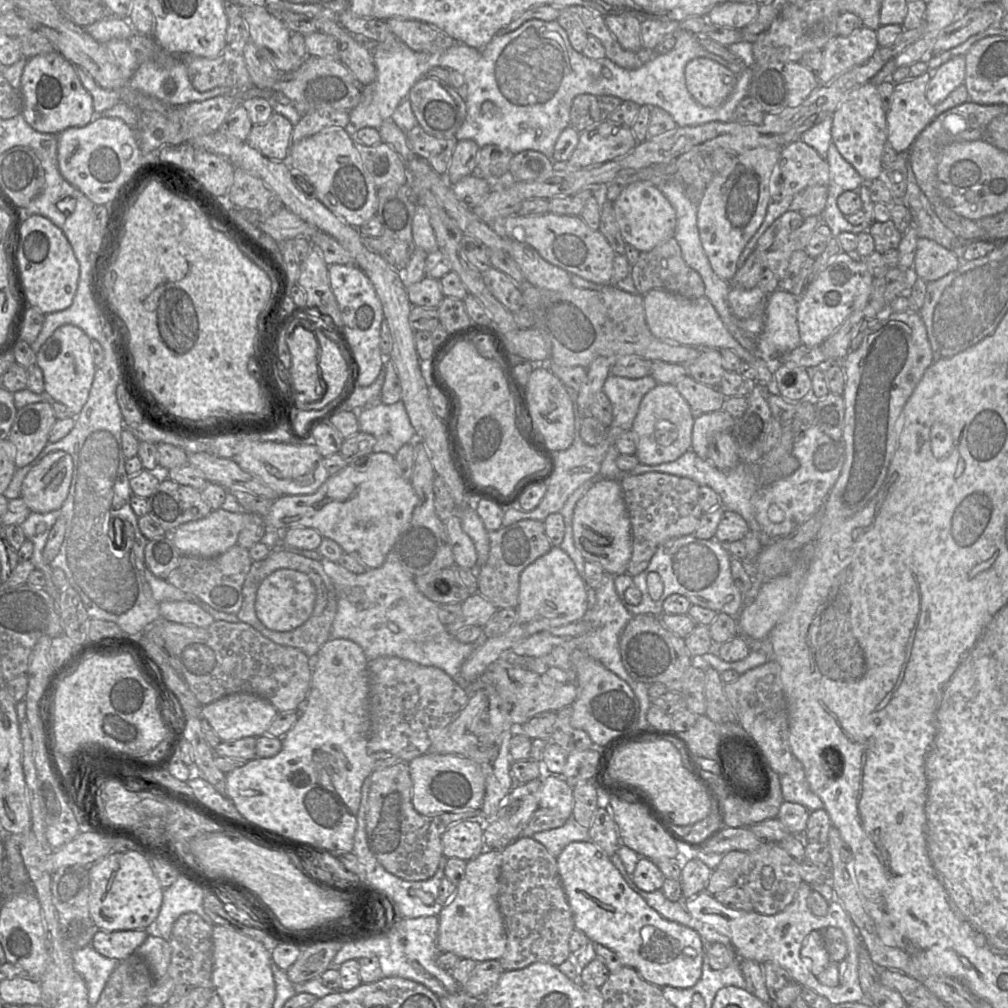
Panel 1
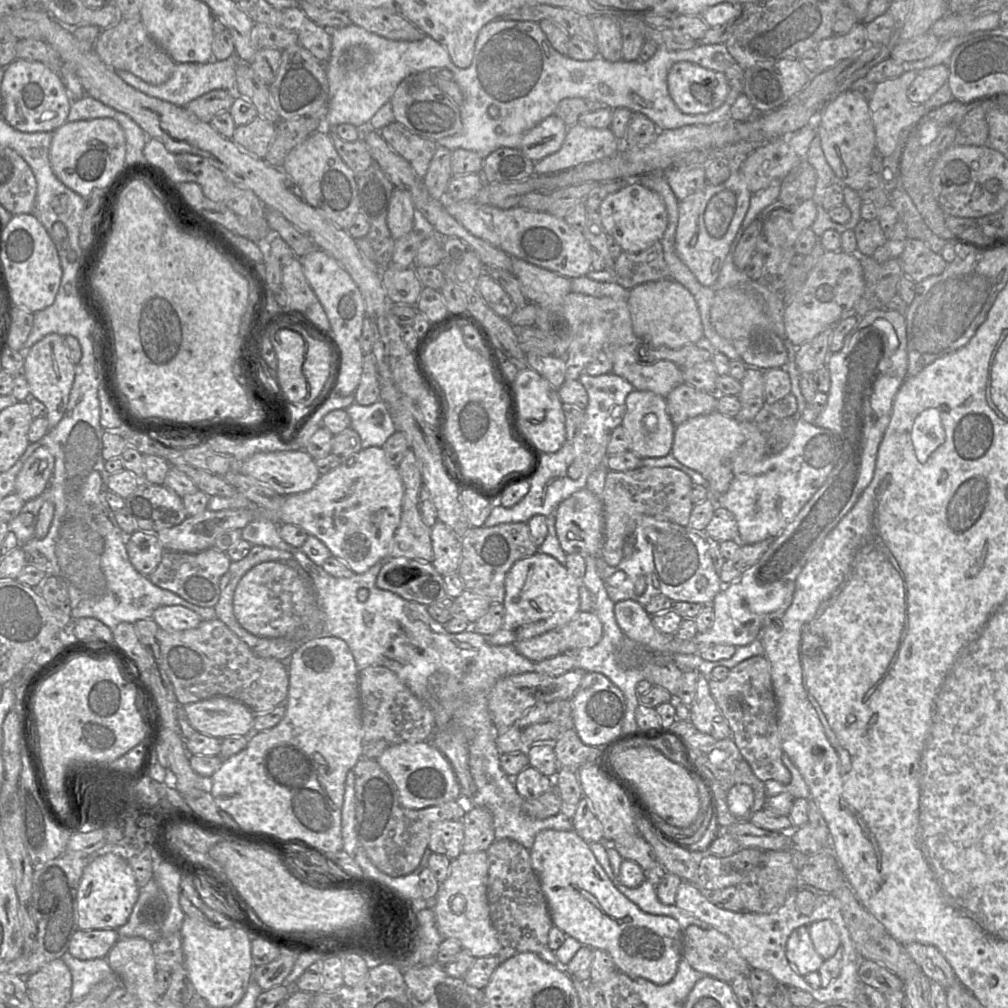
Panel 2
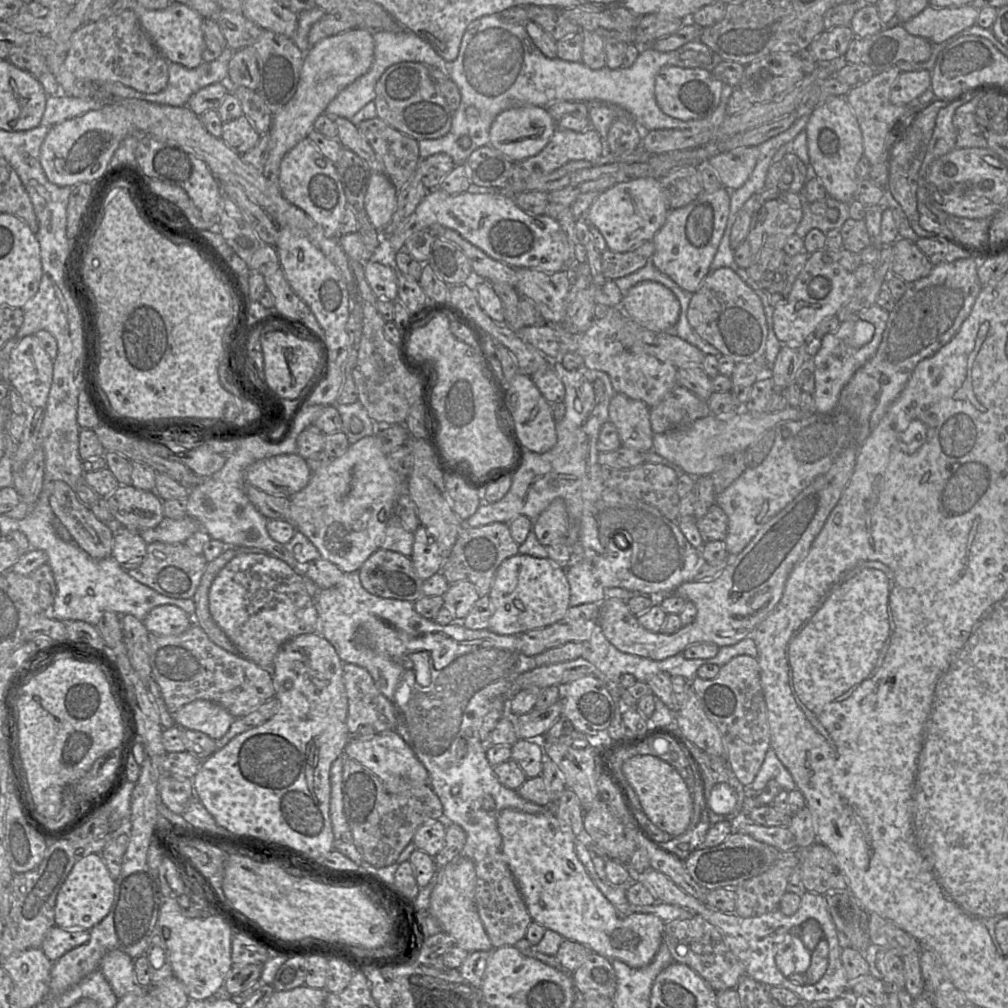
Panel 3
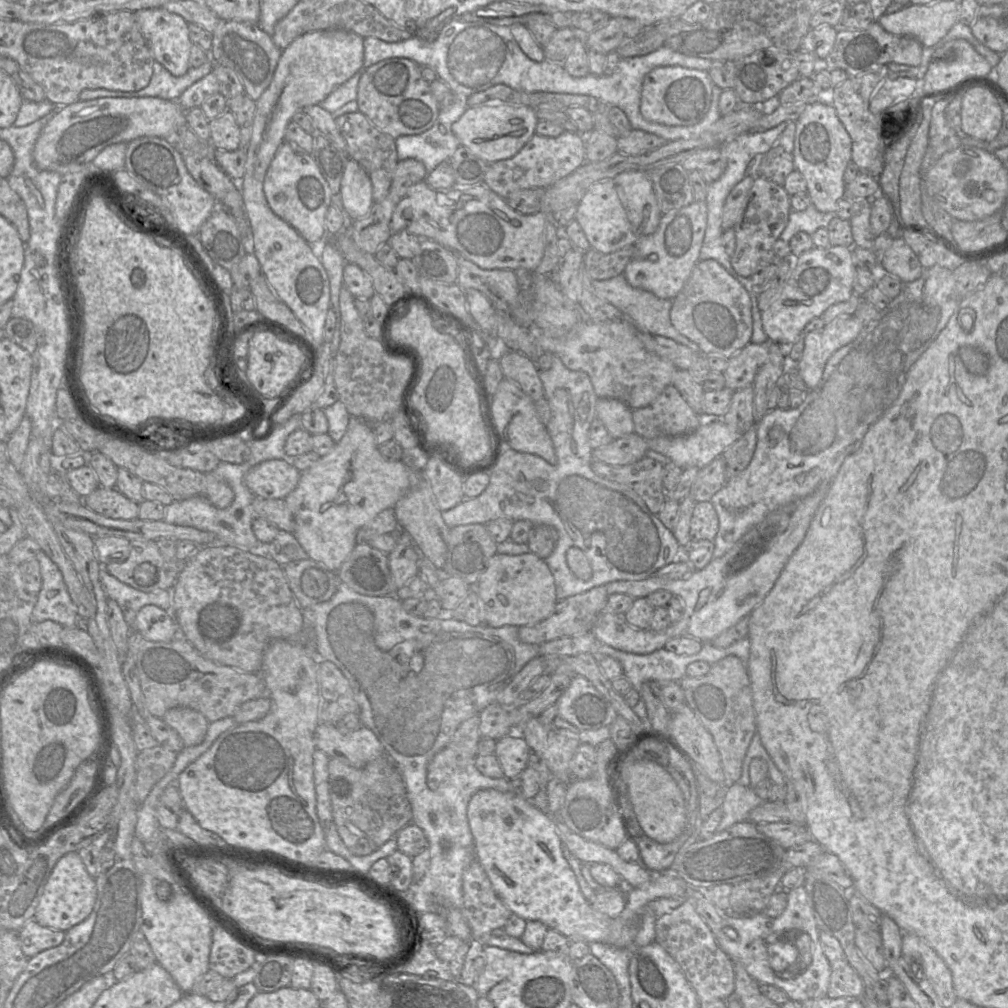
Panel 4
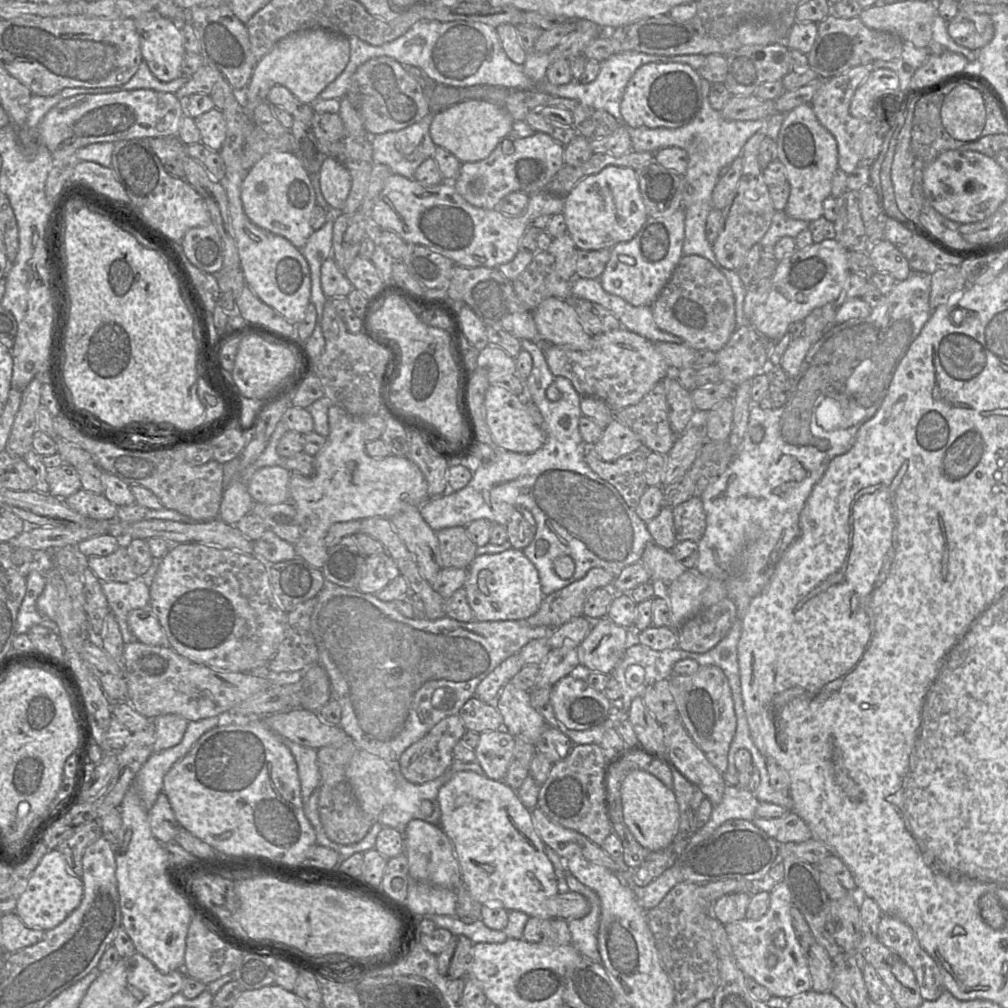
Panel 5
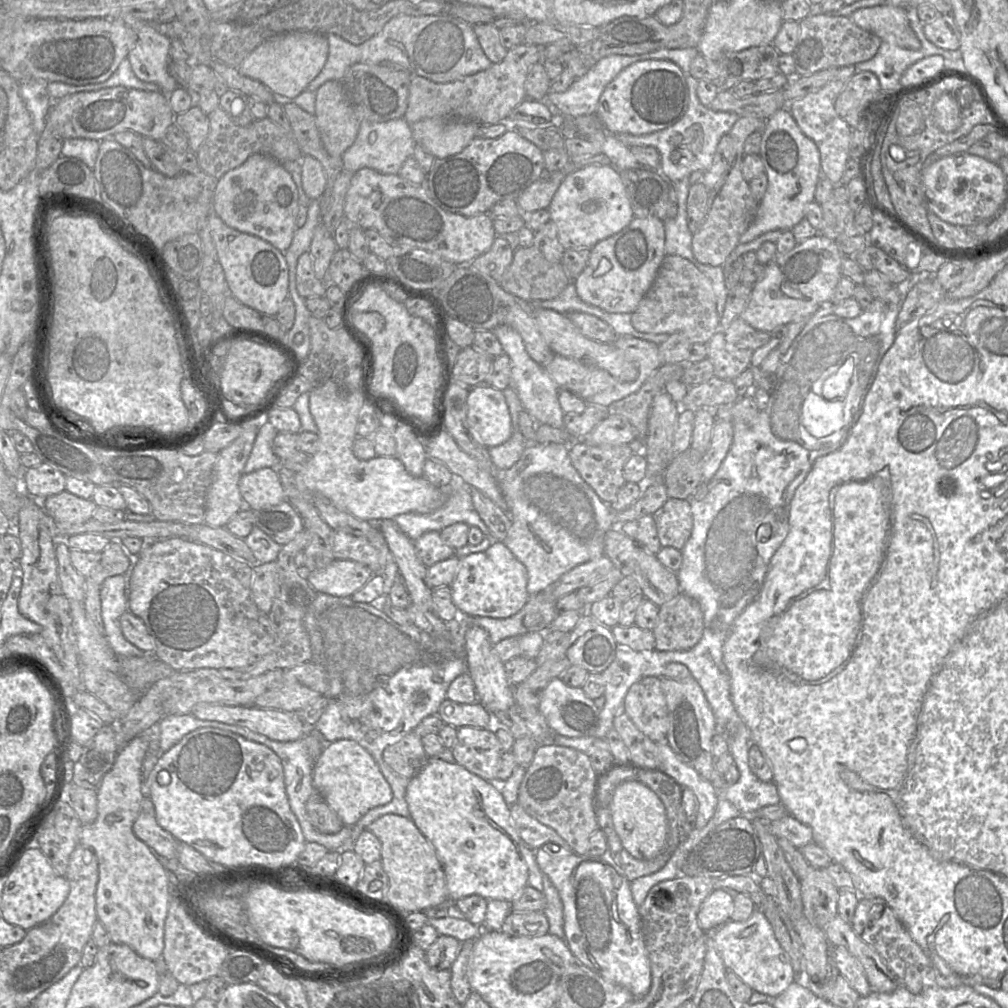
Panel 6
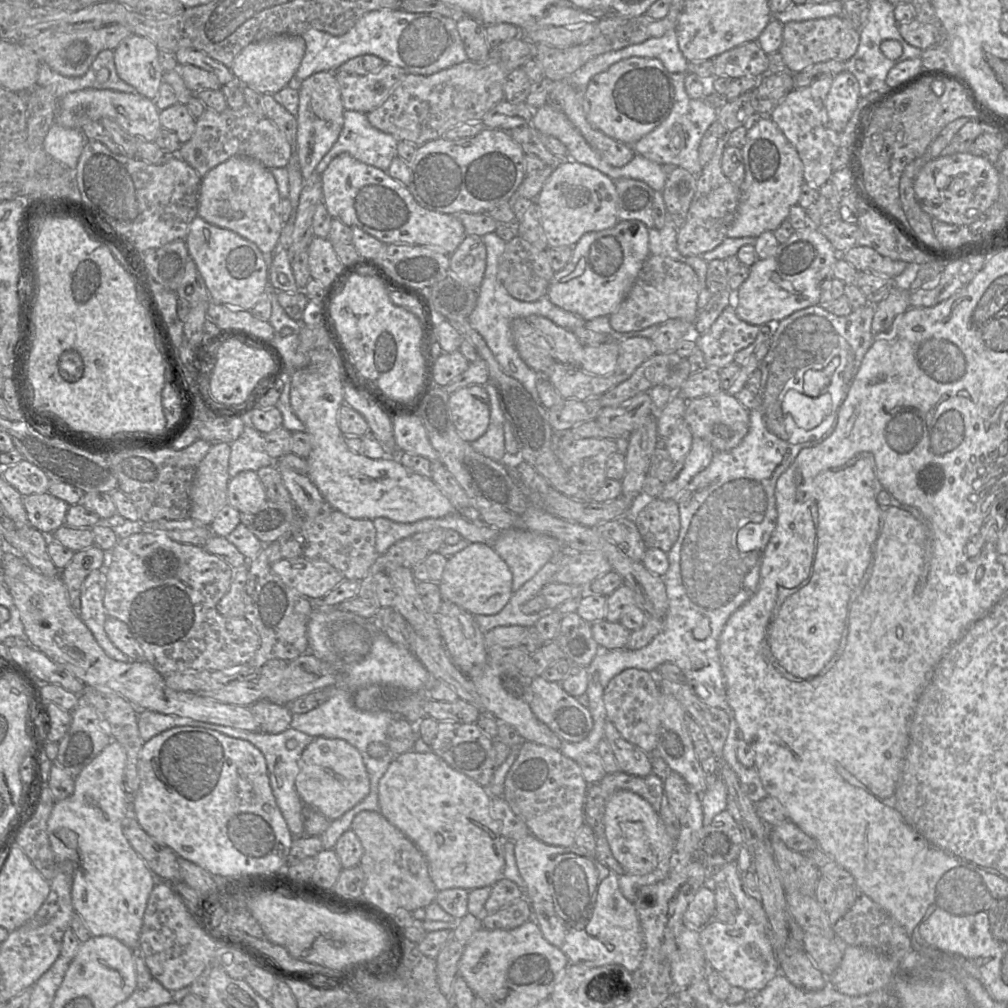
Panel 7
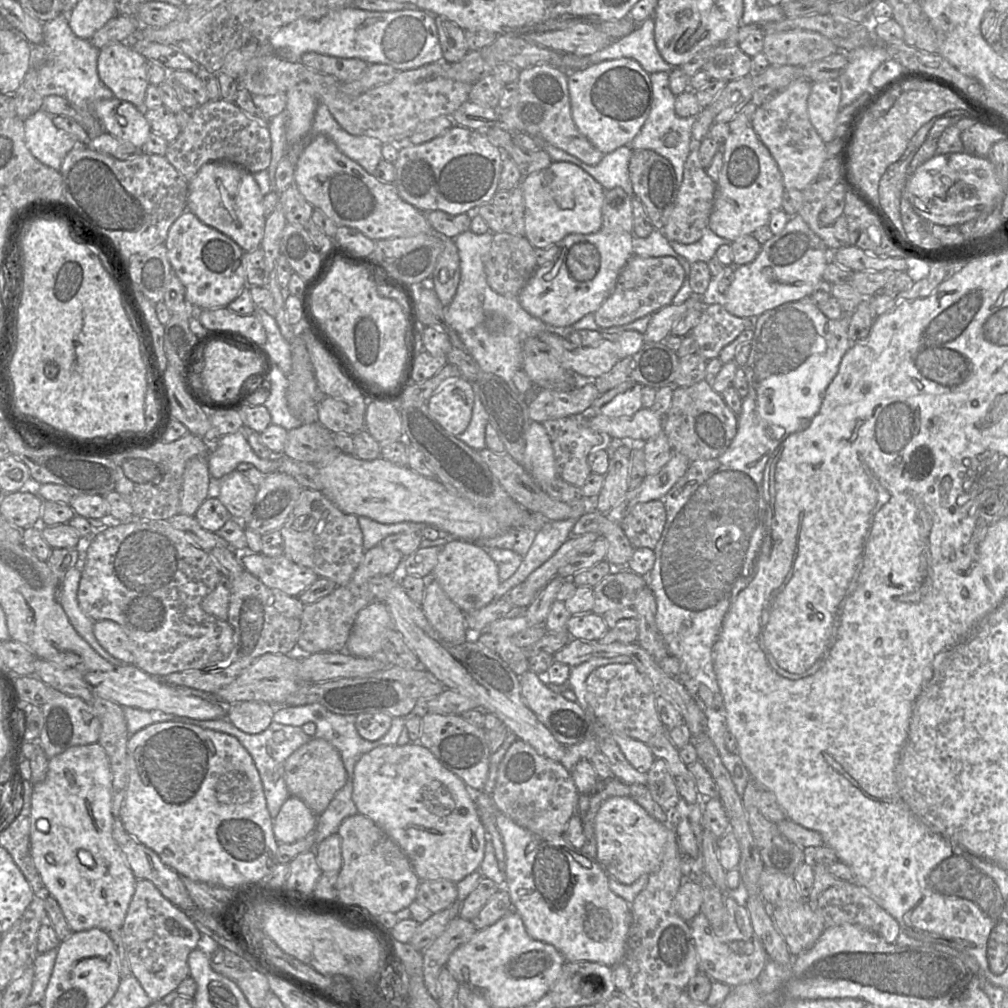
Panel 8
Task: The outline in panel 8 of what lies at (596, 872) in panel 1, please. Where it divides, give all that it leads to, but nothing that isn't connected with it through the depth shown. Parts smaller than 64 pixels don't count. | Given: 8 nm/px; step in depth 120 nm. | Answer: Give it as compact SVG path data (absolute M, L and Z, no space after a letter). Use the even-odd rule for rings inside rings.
M419 743L372 749L356 762L350 781L357 813L371 819L398 845L421 881L447 880L458 883L478 871L485 855L486 831L477 807L464 782L444 768Z

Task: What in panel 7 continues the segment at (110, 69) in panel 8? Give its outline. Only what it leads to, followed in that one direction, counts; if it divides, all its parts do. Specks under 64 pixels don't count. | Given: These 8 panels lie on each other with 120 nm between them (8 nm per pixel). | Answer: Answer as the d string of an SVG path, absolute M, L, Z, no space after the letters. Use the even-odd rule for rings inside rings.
M130 35L113 50L116 72L121 80L150 100L157 96L163 83L164 72L159 63L160 50L147 38Z

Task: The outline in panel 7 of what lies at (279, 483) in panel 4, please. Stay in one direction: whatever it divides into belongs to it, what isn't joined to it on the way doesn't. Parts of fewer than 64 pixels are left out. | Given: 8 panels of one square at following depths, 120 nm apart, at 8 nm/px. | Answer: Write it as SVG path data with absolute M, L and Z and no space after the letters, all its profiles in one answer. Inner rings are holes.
M243 471L230 478L227 488L228 505L240 513L250 513L268 500L256 471Z

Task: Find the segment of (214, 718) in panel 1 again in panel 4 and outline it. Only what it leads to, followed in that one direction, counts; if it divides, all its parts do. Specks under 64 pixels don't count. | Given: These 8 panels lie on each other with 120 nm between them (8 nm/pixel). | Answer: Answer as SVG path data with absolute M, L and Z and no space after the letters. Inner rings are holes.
M187 707L169 709L162 719L179 734L185 747L201 743L209 725L200 712Z

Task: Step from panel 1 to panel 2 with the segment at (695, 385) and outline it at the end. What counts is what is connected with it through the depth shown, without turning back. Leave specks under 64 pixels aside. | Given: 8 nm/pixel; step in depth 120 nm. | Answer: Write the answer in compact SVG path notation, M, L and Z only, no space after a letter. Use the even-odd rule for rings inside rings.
M684 382L667 395L667 411L673 424L679 426L690 418L717 411L717 397Z

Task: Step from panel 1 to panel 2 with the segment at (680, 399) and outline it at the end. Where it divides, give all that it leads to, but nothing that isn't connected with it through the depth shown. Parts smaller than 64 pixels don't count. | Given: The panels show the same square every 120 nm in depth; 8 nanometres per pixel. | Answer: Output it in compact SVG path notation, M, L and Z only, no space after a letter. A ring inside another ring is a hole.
M648 390L630 392L626 398L626 411L621 424L630 436L630 450L641 458L664 457L671 453L674 431L667 411L666 397Z

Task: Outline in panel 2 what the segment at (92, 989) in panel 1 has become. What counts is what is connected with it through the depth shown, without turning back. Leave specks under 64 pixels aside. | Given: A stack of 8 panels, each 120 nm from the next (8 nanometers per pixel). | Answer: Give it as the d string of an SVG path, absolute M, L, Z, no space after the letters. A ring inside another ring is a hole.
M66 953L61 959L72 975L72 1001L85 997L93 986L112 974L105 958L80 960Z

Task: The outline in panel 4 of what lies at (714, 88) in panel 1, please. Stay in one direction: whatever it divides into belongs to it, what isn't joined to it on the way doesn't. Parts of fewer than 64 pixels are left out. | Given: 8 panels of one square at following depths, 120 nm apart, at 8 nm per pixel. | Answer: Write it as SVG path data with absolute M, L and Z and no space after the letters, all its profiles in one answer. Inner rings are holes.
M659 66L644 78L640 112L650 122L668 126L692 126L703 120L712 102L714 83L707 71L681 66Z

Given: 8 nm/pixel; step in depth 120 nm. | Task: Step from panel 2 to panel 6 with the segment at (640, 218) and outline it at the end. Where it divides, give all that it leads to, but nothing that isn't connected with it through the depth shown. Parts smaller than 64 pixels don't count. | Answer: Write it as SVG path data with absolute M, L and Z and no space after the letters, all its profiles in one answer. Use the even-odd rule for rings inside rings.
M586 165L567 174L547 210L566 250L591 248L620 232L635 218L620 171L610 165Z

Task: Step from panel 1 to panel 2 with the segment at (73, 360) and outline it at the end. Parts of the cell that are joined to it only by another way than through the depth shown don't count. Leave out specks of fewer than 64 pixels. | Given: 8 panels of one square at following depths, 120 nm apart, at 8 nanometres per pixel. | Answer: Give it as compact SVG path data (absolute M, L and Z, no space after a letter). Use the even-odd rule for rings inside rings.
M58 333L45 335L26 352L22 373L27 380L30 395L45 405L47 409L45 418L50 429L57 425L66 412L75 368L76 364L71 360L70 349L64 335Z

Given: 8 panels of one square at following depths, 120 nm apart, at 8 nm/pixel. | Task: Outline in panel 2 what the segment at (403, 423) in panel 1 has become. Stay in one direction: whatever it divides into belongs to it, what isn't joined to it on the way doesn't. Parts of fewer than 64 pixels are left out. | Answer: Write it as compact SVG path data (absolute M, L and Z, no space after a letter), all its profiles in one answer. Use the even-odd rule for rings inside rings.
M381 399L370 405L354 402L346 411L351 418L350 427L361 437L362 448L382 447L397 430L389 405Z

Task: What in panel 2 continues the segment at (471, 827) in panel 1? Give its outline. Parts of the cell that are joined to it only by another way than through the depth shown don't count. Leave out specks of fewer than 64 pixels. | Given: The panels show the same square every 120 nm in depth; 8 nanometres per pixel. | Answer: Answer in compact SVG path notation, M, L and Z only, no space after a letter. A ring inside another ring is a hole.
M441 821L431 827L427 849L453 860L463 853L463 840L464 825L462 821Z

